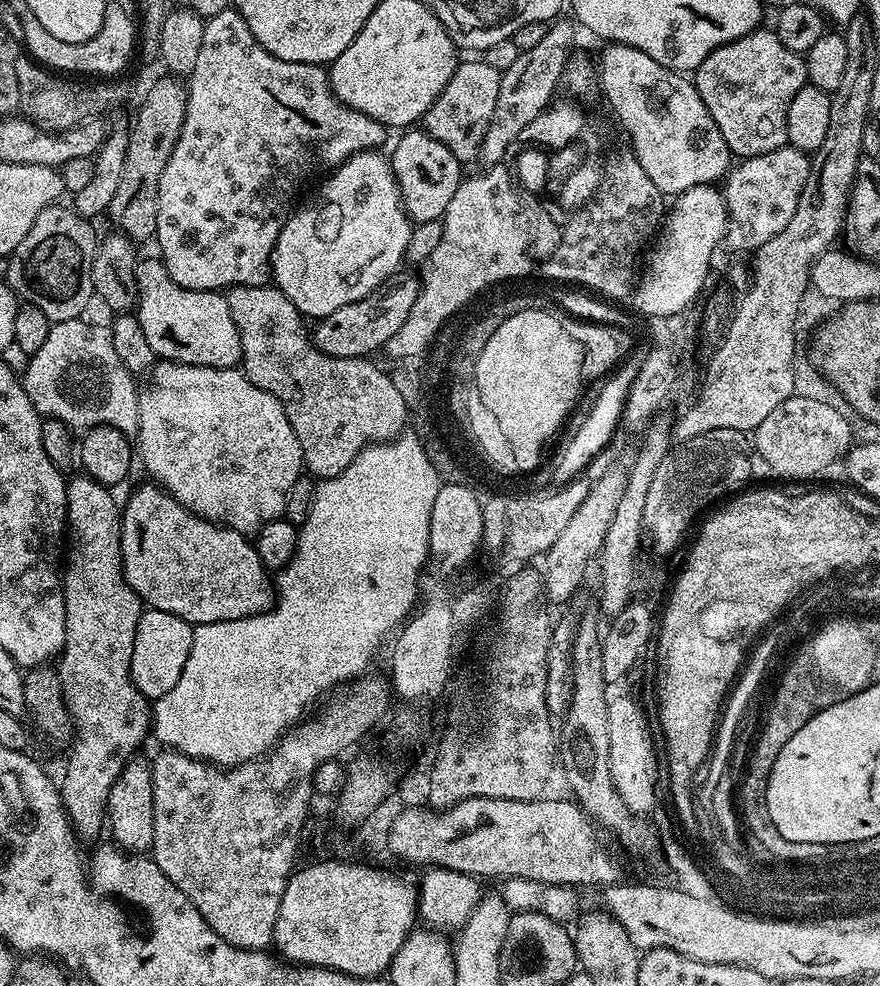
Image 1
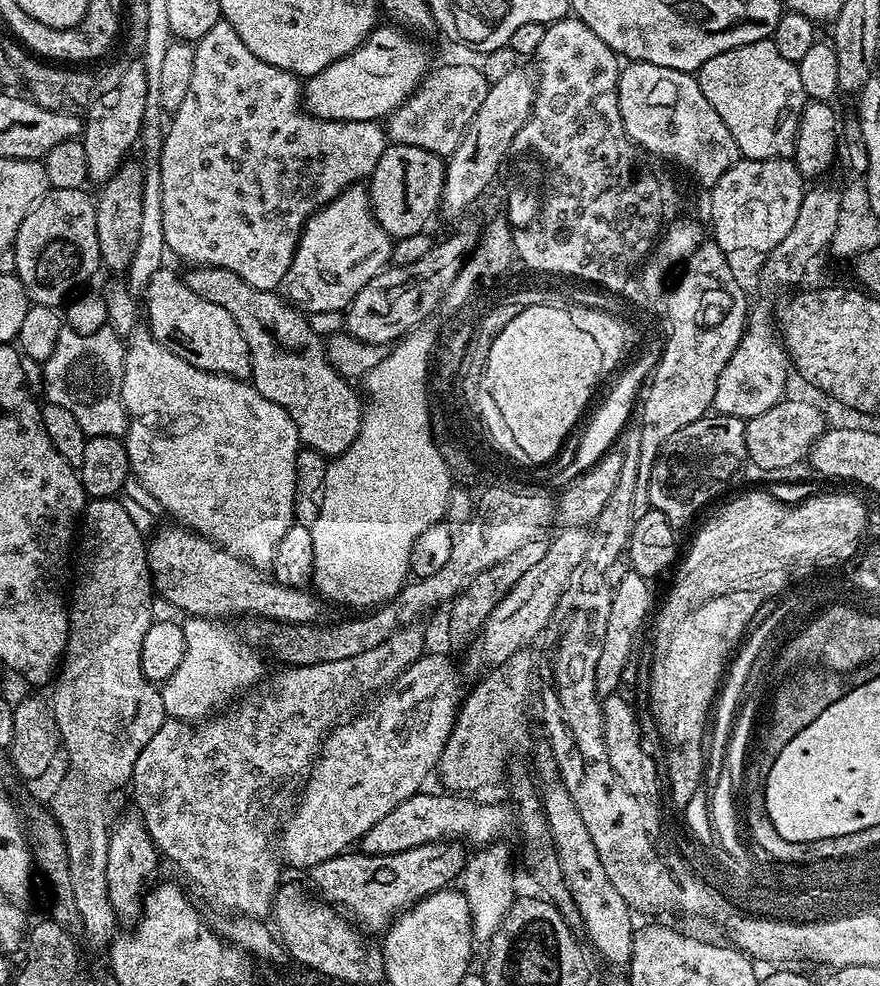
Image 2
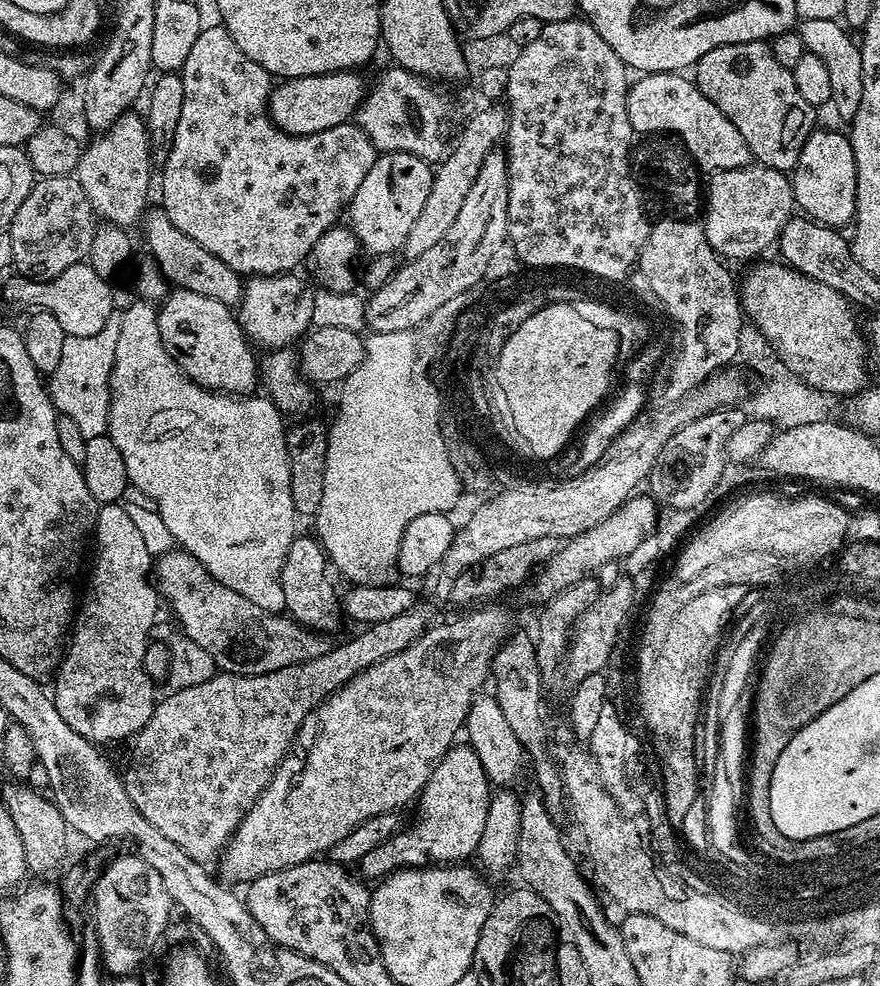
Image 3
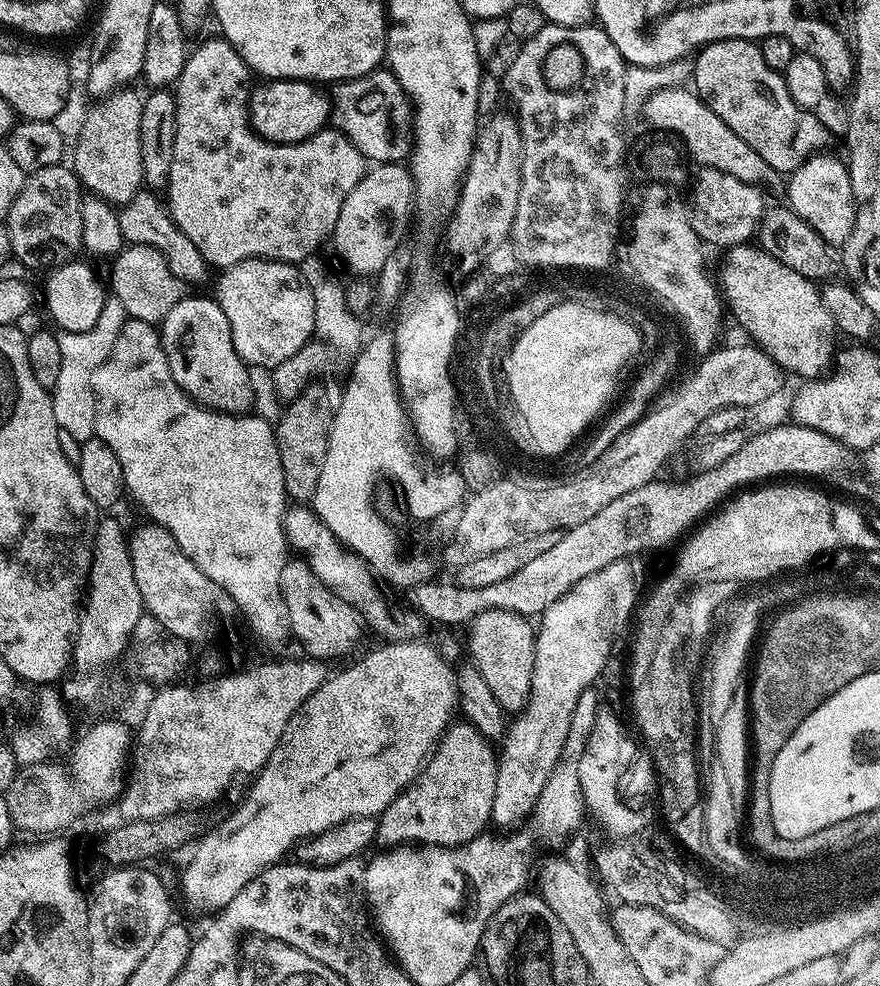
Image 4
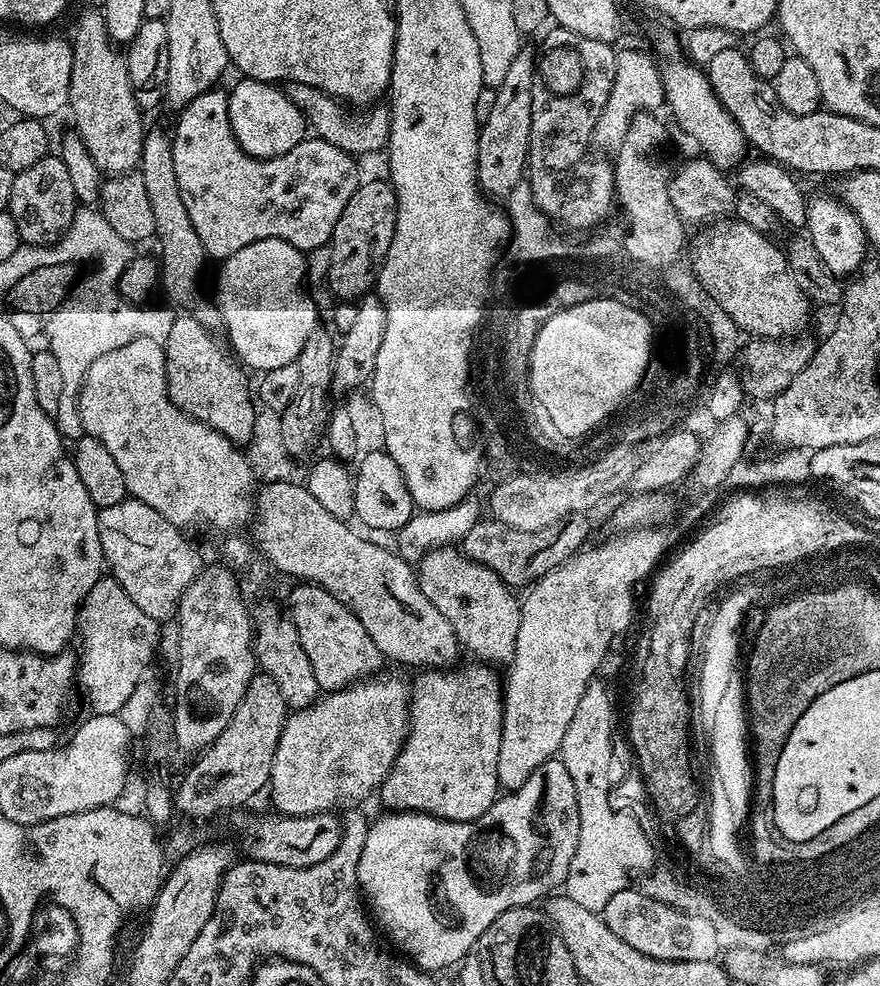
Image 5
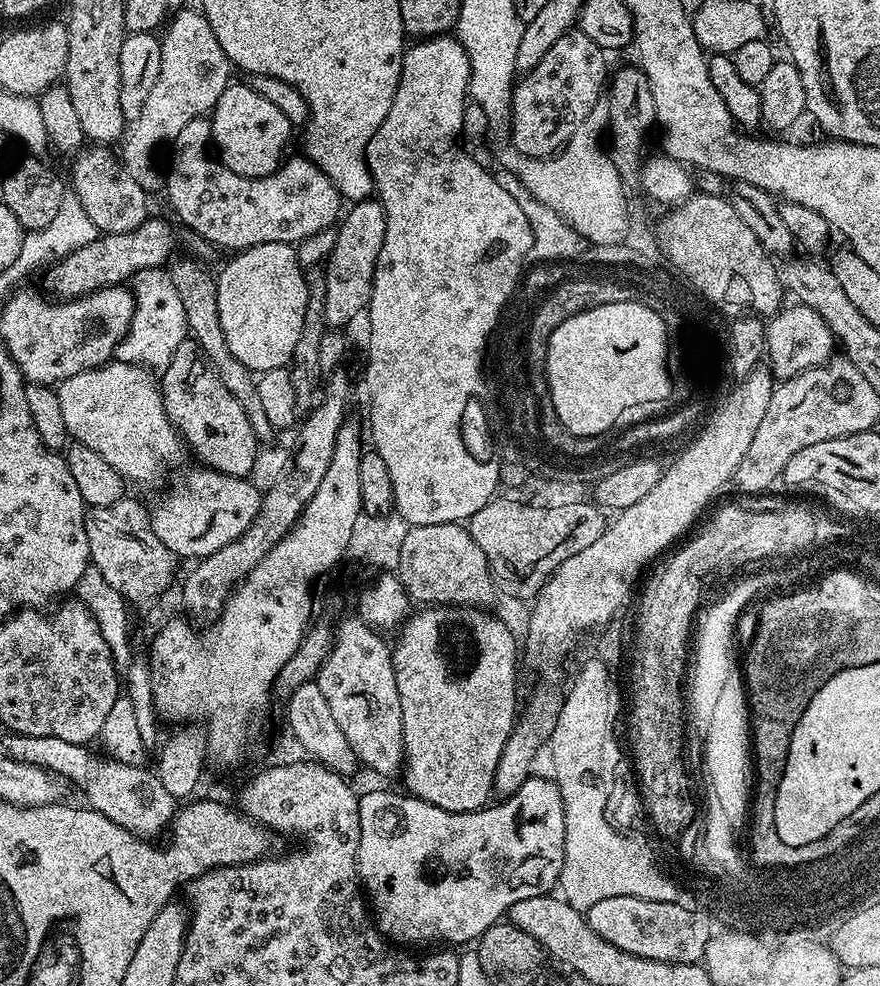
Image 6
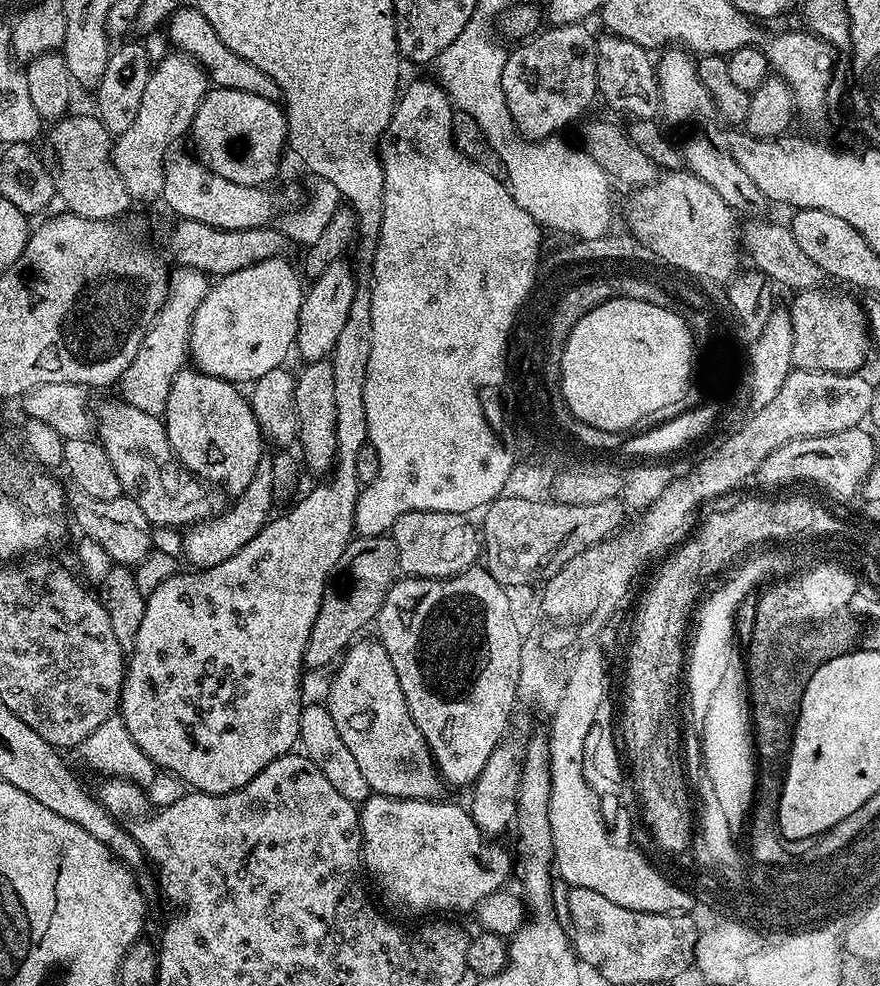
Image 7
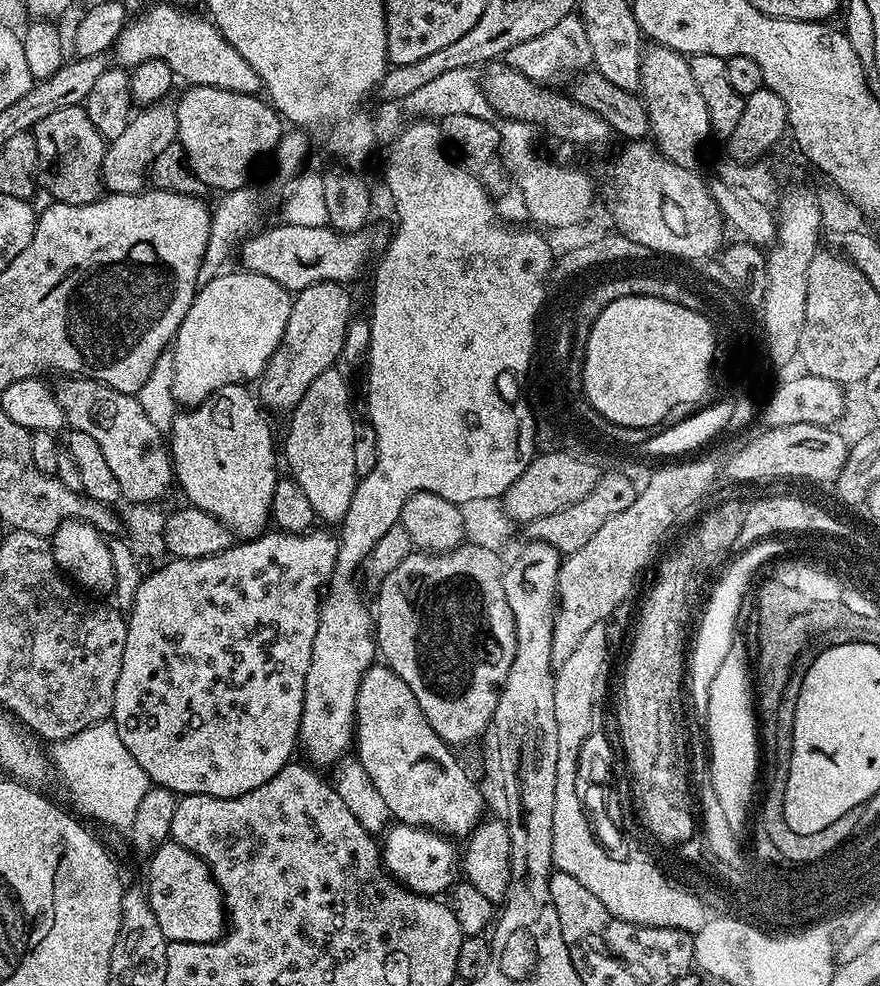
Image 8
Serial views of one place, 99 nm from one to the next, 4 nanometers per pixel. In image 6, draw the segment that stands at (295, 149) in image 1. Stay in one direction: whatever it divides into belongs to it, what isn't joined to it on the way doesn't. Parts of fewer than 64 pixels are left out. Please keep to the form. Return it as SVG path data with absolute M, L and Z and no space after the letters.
M199 116L174 138L170 145L172 161L166 164L166 192L168 200L176 211L176 216L192 232L200 235L201 241L209 245L217 244L220 248L243 250L253 248L266 242L282 242L297 245L300 241L318 234L324 228L333 227L342 216L342 197L326 174L311 160L303 155L285 159L275 172L266 174L262 178L246 178L242 174L234 174L214 155L212 142L211 119Z

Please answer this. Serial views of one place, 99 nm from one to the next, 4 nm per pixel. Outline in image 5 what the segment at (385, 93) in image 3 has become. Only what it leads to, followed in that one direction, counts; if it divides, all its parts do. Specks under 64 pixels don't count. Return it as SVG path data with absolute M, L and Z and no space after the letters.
M287 81L283 85L284 93L302 110L304 121L308 123L309 129L319 139L330 142L338 146L343 152L351 154L353 157L361 158L367 152L376 152L387 149L388 135L390 134L390 122L392 113L387 107L368 106L363 109L364 112L359 116L359 111L345 106L341 101L335 100L330 94L318 90L314 86L306 86L306 82Z

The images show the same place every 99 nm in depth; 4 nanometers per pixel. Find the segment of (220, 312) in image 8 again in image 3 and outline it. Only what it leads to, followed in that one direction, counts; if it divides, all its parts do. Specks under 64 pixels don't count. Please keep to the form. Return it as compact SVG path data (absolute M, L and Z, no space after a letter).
M296 274L253 276L244 284L238 319L253 345L261 344L264 350L286 348L295 345L313 327L315 291L308 289L298 277Z

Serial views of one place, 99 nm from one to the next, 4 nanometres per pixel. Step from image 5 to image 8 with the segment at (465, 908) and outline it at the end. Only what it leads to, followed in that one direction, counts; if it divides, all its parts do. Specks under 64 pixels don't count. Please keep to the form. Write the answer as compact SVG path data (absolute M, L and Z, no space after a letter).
M396 822L383 833L382 863L388 875L411 892L439 897L447 893L458 880L458 850L456 854L452 844L455 843L449 837L430 828L415 828Z

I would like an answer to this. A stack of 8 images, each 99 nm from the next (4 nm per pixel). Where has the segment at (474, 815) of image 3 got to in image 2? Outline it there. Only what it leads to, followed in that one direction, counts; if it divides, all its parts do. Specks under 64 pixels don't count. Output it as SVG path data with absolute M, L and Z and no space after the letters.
M459 842L416 846L414 850L402 850L398 854L366 854L359 850L349 850L311 868L310 876L312 876L313 886L320 891L317 892L319 899L343 910L365 933L380 934L405 908L411 908L432 892L439 892L441 888L449 887L463 872L465 859L465 845Z

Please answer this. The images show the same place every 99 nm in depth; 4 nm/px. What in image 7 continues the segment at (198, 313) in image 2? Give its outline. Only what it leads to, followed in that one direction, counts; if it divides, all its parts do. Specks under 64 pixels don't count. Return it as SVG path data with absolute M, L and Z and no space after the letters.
M185 366L173 380L169 400L162 415L170 446L180 463L193 476L209 485L223 488L228 494L239 494L246 490L262 457L260 427L252 413L251 403L246 399L245 393L243 396L240 391L231 380L224 380L220 376L207 376L195 366Z

